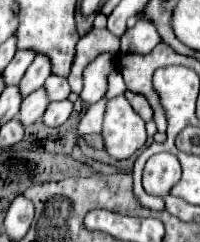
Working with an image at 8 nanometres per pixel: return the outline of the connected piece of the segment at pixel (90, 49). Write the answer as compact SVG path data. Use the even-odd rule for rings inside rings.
M93 28L87 35L80 39L80 43L76 45L76 57L72 63L72 71L68 75L70 87L74 93L82 91L82 69L86 65L90 65L90 61L94 61L98 55L102 53L118 53L119 38L109 33L107 28Z

